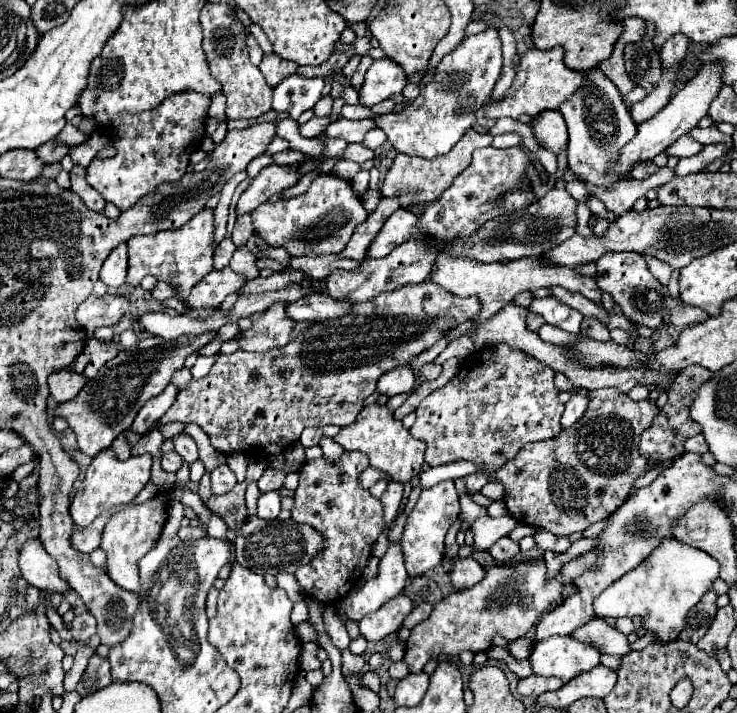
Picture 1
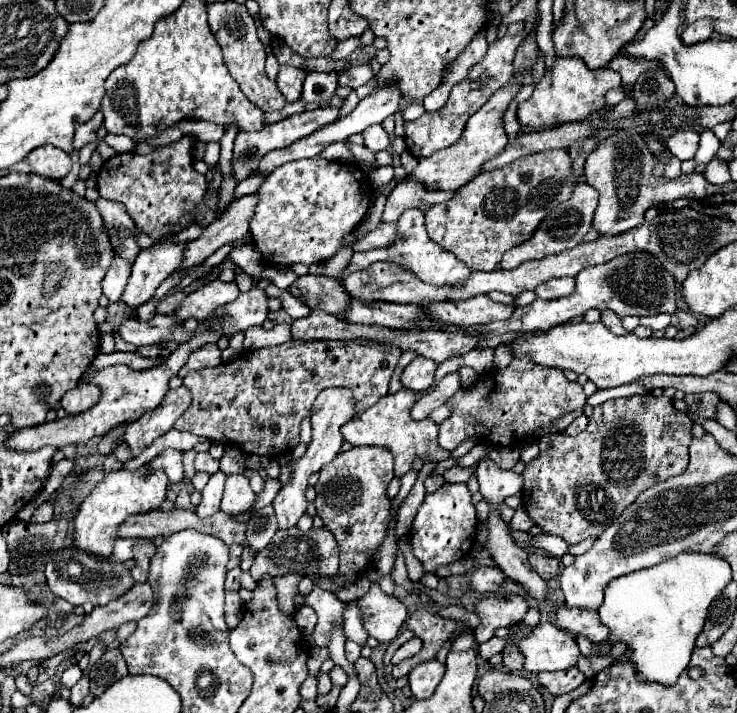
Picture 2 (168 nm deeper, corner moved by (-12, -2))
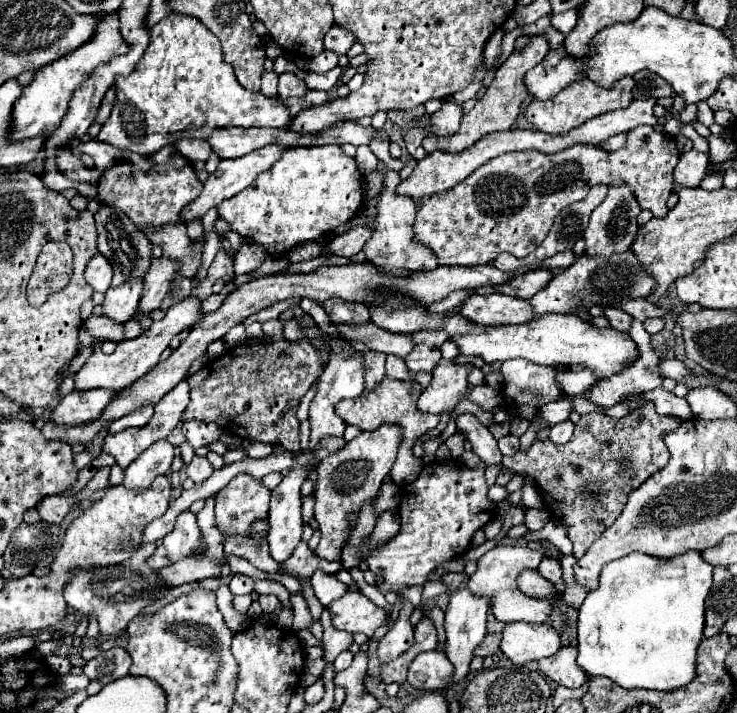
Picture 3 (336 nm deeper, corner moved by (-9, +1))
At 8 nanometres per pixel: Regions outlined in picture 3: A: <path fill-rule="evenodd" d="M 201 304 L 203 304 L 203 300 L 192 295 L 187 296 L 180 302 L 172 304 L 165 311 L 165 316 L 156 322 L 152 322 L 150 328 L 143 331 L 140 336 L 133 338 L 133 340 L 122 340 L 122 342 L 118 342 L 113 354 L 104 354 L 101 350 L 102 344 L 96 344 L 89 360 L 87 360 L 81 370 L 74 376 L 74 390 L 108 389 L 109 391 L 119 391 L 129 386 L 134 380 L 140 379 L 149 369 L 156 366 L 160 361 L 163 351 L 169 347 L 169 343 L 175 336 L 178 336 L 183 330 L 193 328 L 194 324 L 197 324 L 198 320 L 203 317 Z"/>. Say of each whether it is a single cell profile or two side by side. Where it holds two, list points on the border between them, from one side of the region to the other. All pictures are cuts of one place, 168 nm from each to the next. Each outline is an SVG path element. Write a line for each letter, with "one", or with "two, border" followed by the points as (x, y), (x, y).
A: one

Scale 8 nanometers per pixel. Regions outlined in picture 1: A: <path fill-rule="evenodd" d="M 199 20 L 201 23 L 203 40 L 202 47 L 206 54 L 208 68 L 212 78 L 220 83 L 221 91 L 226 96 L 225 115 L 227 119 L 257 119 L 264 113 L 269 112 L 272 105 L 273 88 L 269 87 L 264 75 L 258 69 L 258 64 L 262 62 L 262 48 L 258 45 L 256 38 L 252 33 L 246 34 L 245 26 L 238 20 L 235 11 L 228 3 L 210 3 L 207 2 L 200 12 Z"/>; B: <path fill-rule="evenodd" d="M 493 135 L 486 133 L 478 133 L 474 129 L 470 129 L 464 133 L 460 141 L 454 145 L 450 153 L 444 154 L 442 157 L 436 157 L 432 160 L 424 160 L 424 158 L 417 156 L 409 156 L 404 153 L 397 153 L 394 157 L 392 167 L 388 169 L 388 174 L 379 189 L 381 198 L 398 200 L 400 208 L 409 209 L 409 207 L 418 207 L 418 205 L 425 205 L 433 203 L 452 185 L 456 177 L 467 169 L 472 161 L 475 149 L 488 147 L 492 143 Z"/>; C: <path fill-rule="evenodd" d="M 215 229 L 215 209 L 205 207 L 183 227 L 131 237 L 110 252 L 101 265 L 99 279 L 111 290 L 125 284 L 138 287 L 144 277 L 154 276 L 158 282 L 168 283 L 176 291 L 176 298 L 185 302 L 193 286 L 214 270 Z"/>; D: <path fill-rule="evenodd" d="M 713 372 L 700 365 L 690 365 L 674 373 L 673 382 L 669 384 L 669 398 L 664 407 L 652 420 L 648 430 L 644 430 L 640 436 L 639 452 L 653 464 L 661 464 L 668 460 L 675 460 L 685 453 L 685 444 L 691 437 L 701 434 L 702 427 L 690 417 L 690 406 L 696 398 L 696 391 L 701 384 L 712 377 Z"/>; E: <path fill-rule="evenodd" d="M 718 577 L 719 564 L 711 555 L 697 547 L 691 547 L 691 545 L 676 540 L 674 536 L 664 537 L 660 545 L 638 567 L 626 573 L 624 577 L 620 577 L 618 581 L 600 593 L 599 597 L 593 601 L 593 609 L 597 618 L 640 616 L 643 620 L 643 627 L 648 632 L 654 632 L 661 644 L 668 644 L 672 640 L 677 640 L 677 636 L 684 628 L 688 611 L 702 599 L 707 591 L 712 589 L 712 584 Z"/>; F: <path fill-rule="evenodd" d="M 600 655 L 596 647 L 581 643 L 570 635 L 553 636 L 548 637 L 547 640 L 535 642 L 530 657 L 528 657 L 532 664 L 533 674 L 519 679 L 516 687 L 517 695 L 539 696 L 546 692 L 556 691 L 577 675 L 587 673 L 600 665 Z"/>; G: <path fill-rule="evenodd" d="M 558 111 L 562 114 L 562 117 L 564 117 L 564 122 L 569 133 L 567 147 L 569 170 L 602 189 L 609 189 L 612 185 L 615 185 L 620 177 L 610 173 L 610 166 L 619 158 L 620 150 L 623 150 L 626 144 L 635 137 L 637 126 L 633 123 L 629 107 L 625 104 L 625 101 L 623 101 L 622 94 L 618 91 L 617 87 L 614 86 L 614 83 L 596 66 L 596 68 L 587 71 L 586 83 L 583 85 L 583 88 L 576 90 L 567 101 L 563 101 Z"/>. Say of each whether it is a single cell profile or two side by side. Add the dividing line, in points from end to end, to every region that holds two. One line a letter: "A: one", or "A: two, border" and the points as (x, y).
A: two, border (247, 34), (245, 42), (248, 58), (256, 66)
B: one
C: two, border (127, 242), (128, 263), (125, 278), (127, 283)
D: one
E: one
F: two, border (533, 674), (555, 676), (563, 683)
G: one

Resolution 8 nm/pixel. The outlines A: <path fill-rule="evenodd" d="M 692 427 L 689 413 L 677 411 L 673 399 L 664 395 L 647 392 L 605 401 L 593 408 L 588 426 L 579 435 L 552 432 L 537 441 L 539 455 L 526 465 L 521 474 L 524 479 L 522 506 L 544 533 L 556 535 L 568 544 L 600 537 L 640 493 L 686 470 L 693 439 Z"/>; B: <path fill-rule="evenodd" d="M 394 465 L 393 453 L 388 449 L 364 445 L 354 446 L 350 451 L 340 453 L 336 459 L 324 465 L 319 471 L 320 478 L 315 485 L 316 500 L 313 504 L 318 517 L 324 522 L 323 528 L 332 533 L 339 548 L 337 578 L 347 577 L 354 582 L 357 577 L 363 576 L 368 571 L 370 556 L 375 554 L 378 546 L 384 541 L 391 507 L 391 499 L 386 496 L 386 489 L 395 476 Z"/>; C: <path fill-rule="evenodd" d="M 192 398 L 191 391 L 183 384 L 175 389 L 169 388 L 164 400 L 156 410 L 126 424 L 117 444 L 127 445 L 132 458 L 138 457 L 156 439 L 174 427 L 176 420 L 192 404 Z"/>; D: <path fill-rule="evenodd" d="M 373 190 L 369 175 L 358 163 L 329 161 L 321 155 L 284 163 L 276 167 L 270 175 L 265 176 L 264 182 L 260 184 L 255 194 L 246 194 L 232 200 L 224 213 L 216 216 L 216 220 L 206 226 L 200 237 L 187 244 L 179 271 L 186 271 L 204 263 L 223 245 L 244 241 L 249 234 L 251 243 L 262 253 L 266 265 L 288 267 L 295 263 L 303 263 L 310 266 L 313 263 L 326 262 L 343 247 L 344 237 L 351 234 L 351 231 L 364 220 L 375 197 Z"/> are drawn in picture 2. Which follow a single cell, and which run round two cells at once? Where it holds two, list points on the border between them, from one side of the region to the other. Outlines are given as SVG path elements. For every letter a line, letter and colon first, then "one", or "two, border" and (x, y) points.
A: one
B: one
C: one
D: two, border (255, 193), (257, 202), (249, 219), (249, 233)

